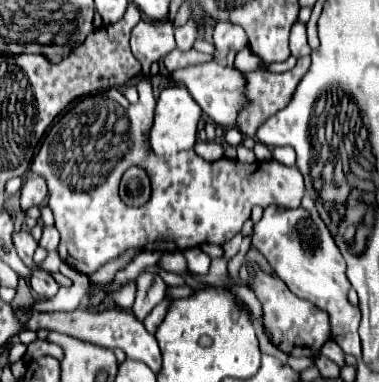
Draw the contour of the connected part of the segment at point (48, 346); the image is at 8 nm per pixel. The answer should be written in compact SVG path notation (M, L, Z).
M35 340L35 342L31 342L29 346L27 346L27 358L29 360L37 360L37 358L41 358L41 356L45 356L45 354L53 354L53 358L63 358L63 354L61 354L61 346L57 346L57 344L53 344L53 342L47 342L47 340Z

